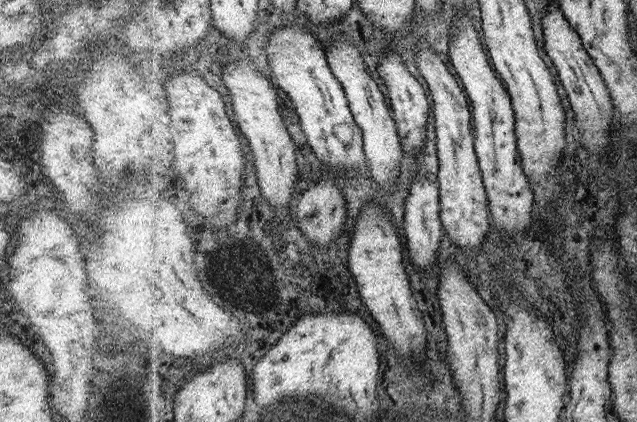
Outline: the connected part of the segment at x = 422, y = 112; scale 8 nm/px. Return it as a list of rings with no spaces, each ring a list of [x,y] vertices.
[[[396,48],[385,53],[385,57],[381,61],[381,75],[387,79],[387,85],[389,85],[389,91],[391,91],[389,101],[391,101],[391,108],[397,120],[398,136],[401,137],[401,143],[403,143],[403,154],[405,152],[409,155],[416,155],[425,143],[425,126],[427,125],[427,117],[429,117],[427,114],[429,113],[429,103],[427,102],[425,89],[407,70]]]

